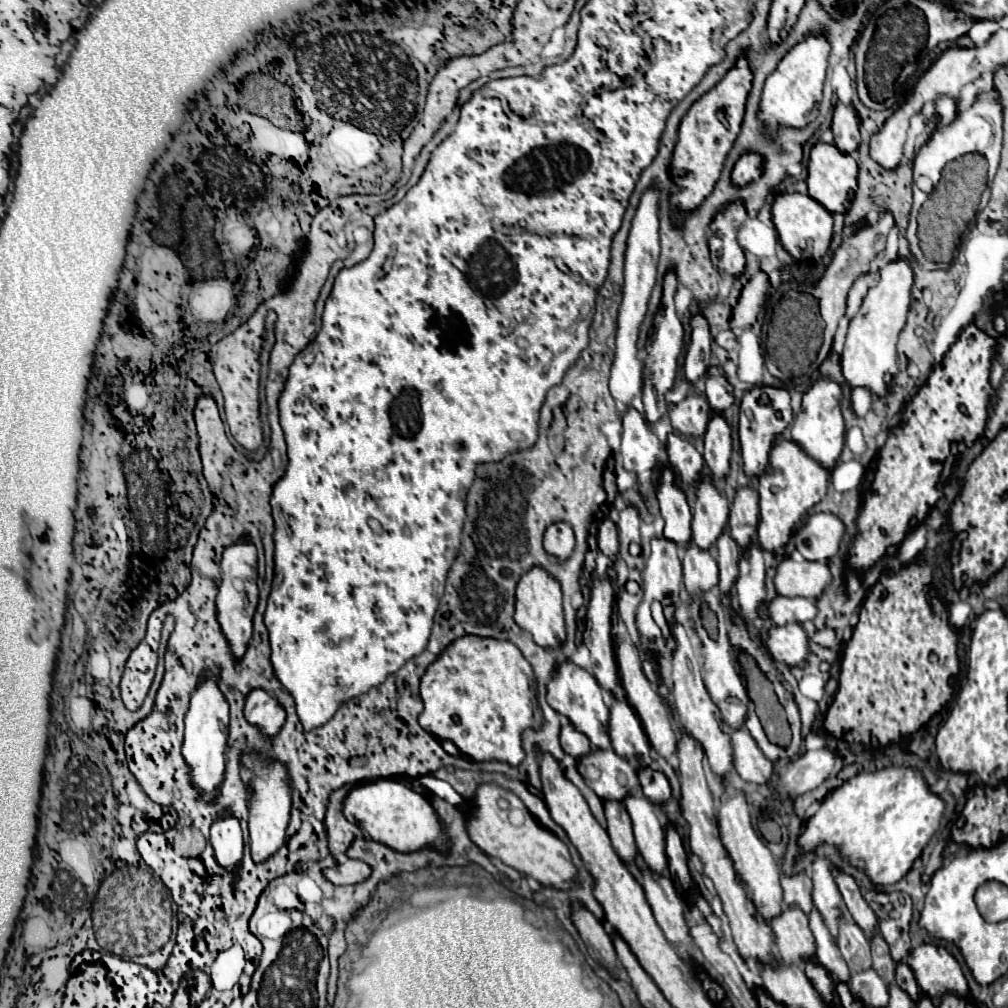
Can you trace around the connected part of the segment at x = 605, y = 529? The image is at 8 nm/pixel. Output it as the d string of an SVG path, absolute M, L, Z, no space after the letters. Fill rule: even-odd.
M603 519L599 525L599 549L603 555L607 555L613 563L617 561L619 553L619 537L617 537L617 527L611 519Z

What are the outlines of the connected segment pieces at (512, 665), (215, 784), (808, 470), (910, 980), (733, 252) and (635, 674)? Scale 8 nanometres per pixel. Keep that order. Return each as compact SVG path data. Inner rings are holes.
M461 637L453 641L441 657L429 665L421 679L421 699L425 703L423 713L419 715L419 725L437 739L451 741L459 747L459 751L473 761L503 761L511 767L517 767L525 759L525 749L521 743L521 735L527 729L537 729L541 723L535 719L537 695L535 695L535 673L523 653L509 641L499 639L483 639L483 637ZM457 715L461 725L457 725L451 717Z
M209 673L203 683L195 689L191 697L189 711L185 715L185 739L181 755L189 767L191 785L199 791L201 801L213 803L225 775L225 749L227 749L227 731L229 731L229 705L223 693L217 687L217 675Z
M779 441L771 449L769 469L759 477L759 507L761 523L757 529L757 543L763 551L777 553L783 549L793 533L793 529L805 519L807 511L819 503L829 487L829 471L813 461L799 445L793 441Z
M903 961L897 963L897 967L895 967L895 981L897 981L897 985L899 985L901 989L905 989L905 991L909 993L909 997L911 997L913 1001L919 999L921 991L919 991L919 987L917 987L915 975L913 975L913 971L909 969L907 963L903 963Z
M731 203L725 211L717 213L711 223L711 231L715 239L709 239L711 259L719 273L727 273L731 277L739 277L745 269L745 253L737 243L737 231L747 219L747 211L743 203Z
M619 643L617 645L617 665L619 665L619 677L621 677L621 685L625 689L627 701L635 709L637 717L641 719L641 725L643 725L643 729L647 733L647 739L649 739L651 747L661 757L673 759L673 755L677 753L677 743L679 743L677 733L673 731L673 723L671 723L671 717L667 713L667 707L665 707L661 695L655 691L651 681L643 675L643 663L641 663L641 657L637 655L633 645L629 645L629 643Z

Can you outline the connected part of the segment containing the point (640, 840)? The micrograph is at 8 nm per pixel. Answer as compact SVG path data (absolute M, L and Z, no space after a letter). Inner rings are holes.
M627 797L625 799L627 813L633 821L635 841L639 853L647 867L657 873L665 875L667 857L665 857L665 823L661 809L657 809L647 797Z

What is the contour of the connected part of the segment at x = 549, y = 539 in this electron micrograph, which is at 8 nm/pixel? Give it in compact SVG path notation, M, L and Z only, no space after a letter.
M553 523L545 531L543 545L545 545L545 551L549 555L553 555L557 561L567 561L573 553L573 547L575 547L575 535L569 525Z

